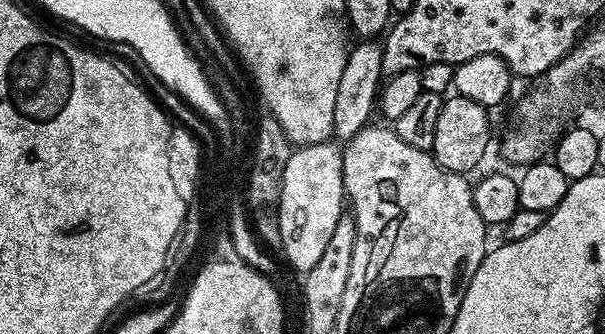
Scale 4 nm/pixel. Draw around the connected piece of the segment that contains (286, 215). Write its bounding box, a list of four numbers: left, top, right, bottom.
[280,142,346,274]

